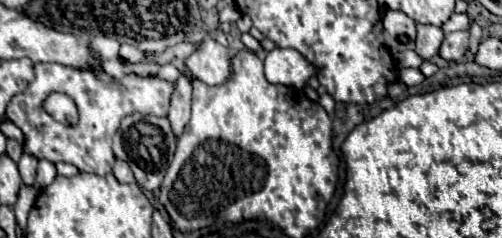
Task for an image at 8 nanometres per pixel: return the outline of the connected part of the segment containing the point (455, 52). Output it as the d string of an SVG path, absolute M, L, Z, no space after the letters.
M468 31L448 33L440 47L440 57L446 61L462 61L468 51Z

